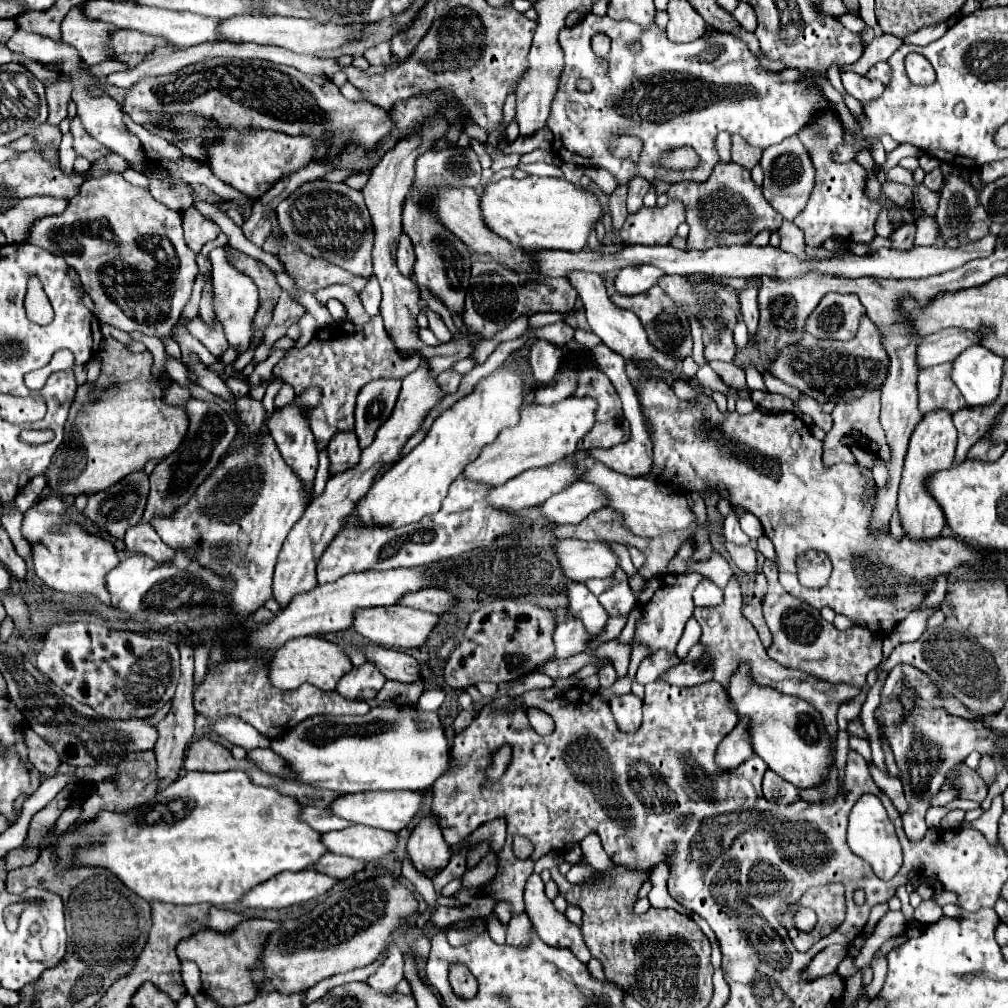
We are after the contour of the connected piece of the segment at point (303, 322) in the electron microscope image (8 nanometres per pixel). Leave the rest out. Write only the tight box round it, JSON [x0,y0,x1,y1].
[297,312,319,348]

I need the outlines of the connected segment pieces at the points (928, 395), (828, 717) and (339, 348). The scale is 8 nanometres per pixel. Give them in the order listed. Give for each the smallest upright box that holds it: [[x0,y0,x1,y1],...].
[[919,364,965,414],[693,578,861,736],[275,316,421,450]]

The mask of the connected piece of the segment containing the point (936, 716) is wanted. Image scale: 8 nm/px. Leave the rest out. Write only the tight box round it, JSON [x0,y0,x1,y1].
[875,698,999,842]

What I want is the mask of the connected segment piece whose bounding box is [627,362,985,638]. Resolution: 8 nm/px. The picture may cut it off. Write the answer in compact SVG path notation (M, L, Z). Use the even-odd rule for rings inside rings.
M627 362L627 374L637 388L637 396L641 400L641 412L653 426L653 472L647 478L667 482L671 486L697 488L703 496L709 496L707 488L715 488L717 482L725 484L731 500L743 508L747 508L751 514L755 514L761 524L765 536L775 546L775 564L779 568L779 580L783 588L809 604L813 604L817 610L823 606L833 608L837 614L843 614L851 618L855 626L867 628L869 632L885 638L887 632L897 626L905 616L913 610L917 610L927 596L927 592L917 590L917 584L929 584L933 586L939 576L949 578L953 570L959 566L981 566L985 560L985 550L979 550L975 544L967 544L963 540L957 540L953 536L937 536L933 540L919 540L911 536L893 538L889 530L885 532L873 532L871 526L871 512L877 496L877 488L871 488L867 478L861 474L859 466L855 464L835 464L831 468L823 468L821 454L823 454L823 442L813 438L809 426L791 412L761 412L755 410L751 414L737 414L729 412L727 416L721 414L715 406L715 402L705 396L701 390L701 400L691 404L685 400L679 400L675 392L665 384L665 380L659 378L645 378L641 370ZM817 548L825 552L833 562L833 574L829 578L829 584L821 590L803 588L797 580L795 570L795 558L797 554Z

